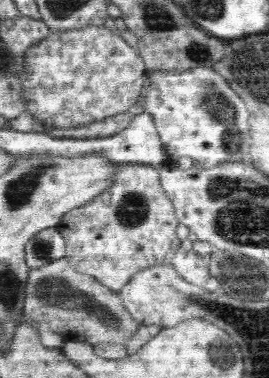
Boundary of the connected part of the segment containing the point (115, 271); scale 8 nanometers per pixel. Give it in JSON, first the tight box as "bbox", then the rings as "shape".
{"bbox":[56,163,178,293],"shape":[[[127,163],[119,164],[108,188],[84,206],[66,212],[56,227],[64,237],[66,257],[73,267],[118,293],[138,271],[167,261],[172,252],[170,246],[177,237],[178,224],[174,205],[162,188],[159,169],[150,165]]]}

